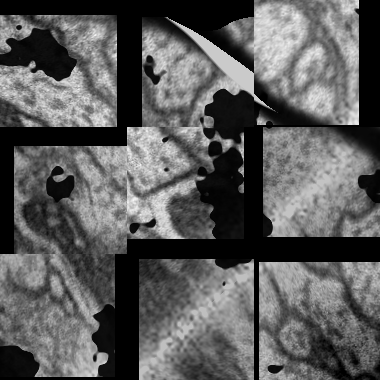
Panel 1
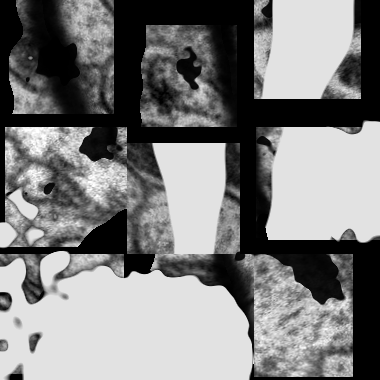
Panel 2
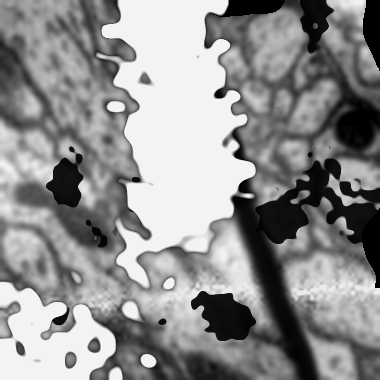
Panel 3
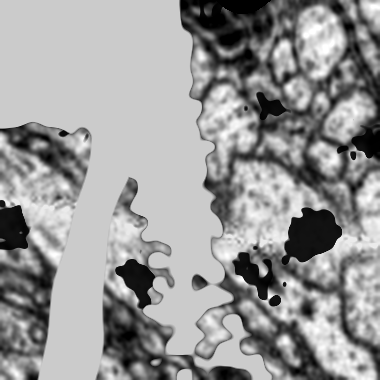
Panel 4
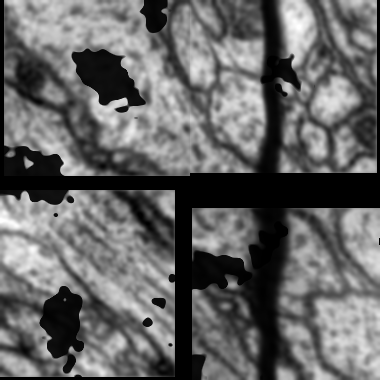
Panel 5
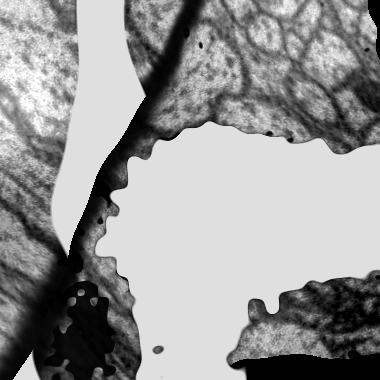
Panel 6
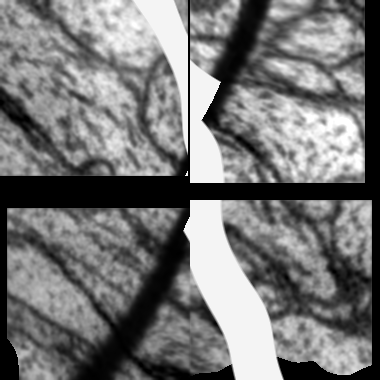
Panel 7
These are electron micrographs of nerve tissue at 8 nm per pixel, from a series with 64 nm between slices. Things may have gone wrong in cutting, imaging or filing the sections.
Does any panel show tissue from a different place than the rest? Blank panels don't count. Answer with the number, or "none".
none

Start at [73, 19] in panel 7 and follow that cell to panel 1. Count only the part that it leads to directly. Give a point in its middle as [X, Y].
[180, 64]

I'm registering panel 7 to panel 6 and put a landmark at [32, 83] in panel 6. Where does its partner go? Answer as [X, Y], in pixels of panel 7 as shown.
[13, 71]

